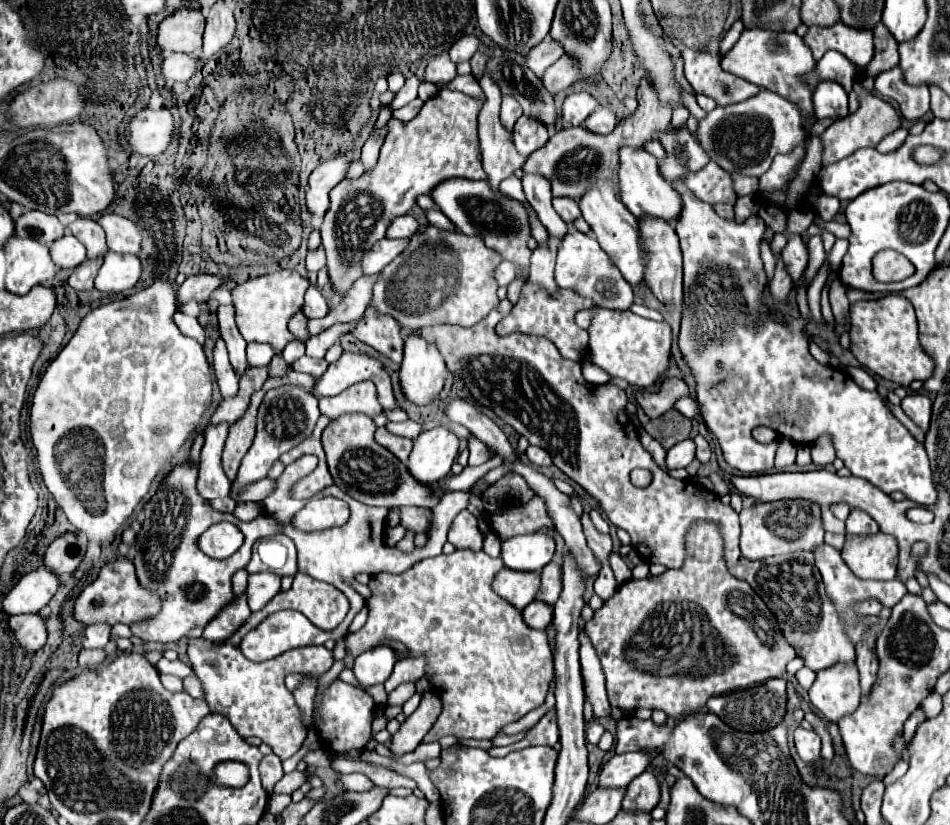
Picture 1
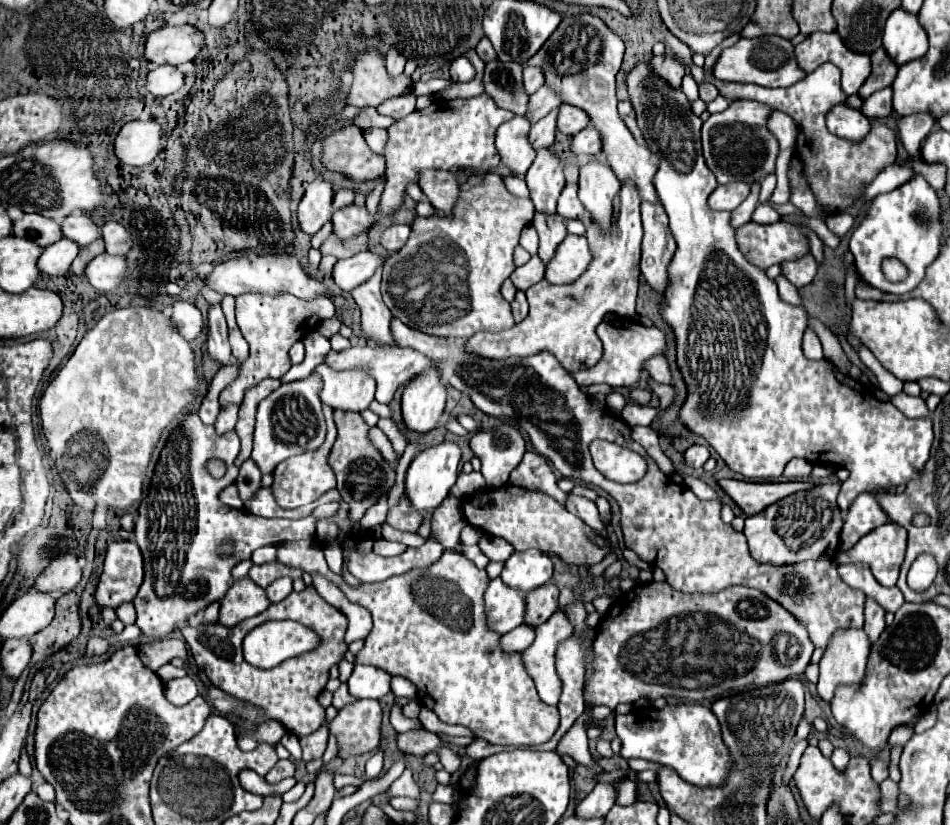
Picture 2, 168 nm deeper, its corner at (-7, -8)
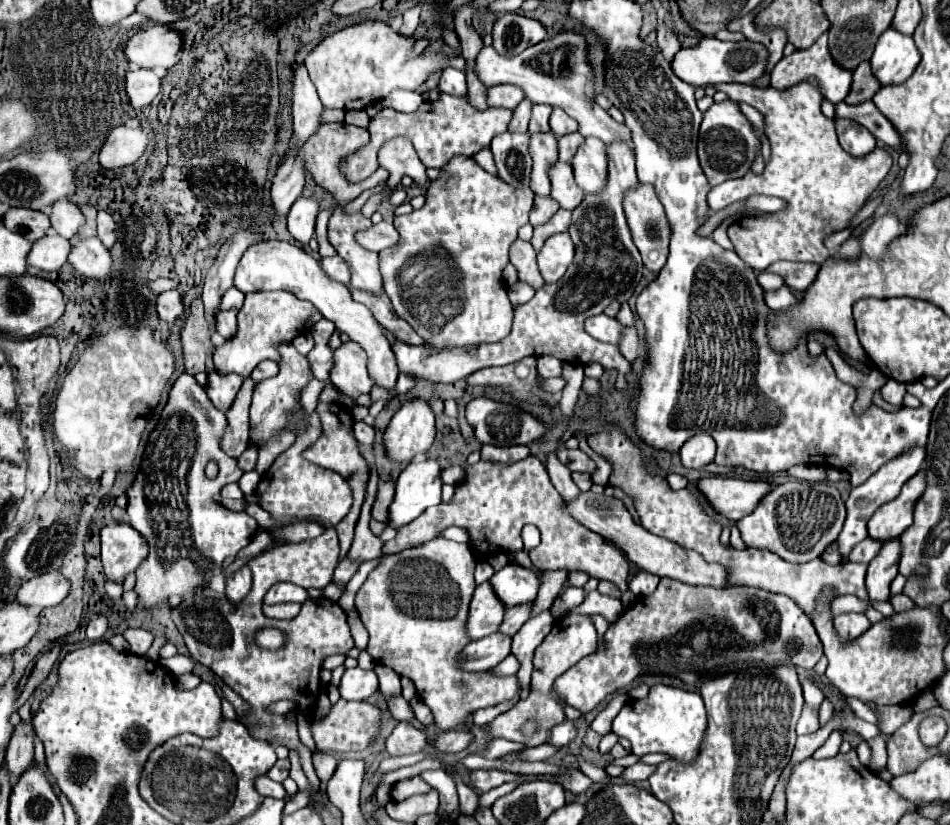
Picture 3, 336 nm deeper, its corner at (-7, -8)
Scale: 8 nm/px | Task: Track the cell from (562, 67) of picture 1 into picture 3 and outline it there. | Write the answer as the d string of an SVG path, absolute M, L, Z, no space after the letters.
M523 100L515 110L513 110L513 118L509 122L509 132L527 132L527 124L529 124L529 116L531 116L531 102Z

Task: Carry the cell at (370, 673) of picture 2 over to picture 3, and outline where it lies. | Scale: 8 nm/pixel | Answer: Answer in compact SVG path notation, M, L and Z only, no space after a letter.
M347 668L339 682L339 694L343 700L367 700L373 692L377 692L377 688L377 674L361 668Z

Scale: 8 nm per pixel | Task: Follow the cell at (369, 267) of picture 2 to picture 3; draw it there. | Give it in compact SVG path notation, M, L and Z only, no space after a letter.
M341 256L321 258L319 264L321 264L323 272L325 272L331 280L337 280L337 282L341 282L341 284L349 284L351 272L349 272L349 268L347 268L347 264L345 264L345 260L343 260Z

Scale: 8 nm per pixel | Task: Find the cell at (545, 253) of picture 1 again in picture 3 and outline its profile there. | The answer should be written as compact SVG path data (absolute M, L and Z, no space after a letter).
M537 194L537 196L535 196L533 210L531 210L531 216L529 216L531 226L545 224L557 210L559 210L559 204L557 204L551 196L539 196L539 194Z

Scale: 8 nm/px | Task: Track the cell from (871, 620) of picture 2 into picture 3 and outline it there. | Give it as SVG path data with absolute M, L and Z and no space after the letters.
M893 538L893 540L887 540L881 546L879 554L869 562L869 570L867 570L869 600L889 598L889 584L897 576L899 558L901 558L901 540Z

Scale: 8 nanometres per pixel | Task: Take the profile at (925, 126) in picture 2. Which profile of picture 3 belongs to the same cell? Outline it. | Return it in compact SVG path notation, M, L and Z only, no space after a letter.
M839 102L839 104L835 104L835 118L855 120L863 128L867 128L883 144L887 144L891 148L899 148L895 128L891 128L891 122L871 102L863 102L863 104L855 106L855 108L851 108L849 104Z

